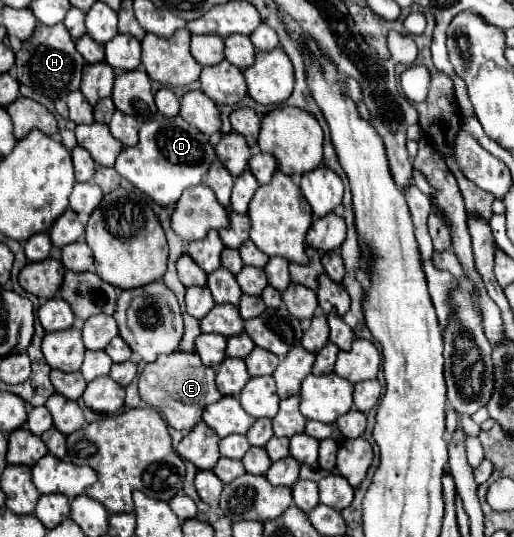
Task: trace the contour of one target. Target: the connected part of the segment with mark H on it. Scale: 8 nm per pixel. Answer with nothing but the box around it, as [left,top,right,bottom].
[16,24,86,100]

